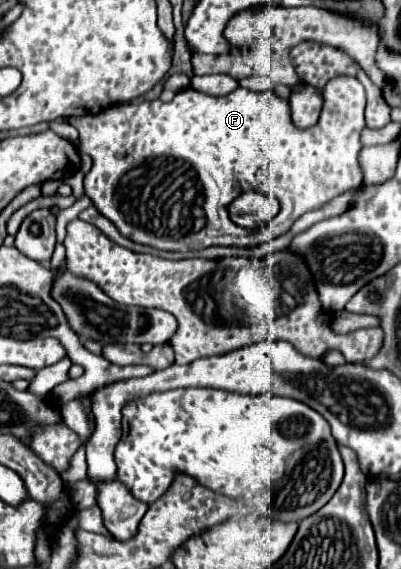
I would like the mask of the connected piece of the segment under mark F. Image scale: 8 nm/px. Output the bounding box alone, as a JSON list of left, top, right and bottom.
[67,77,366,251]

